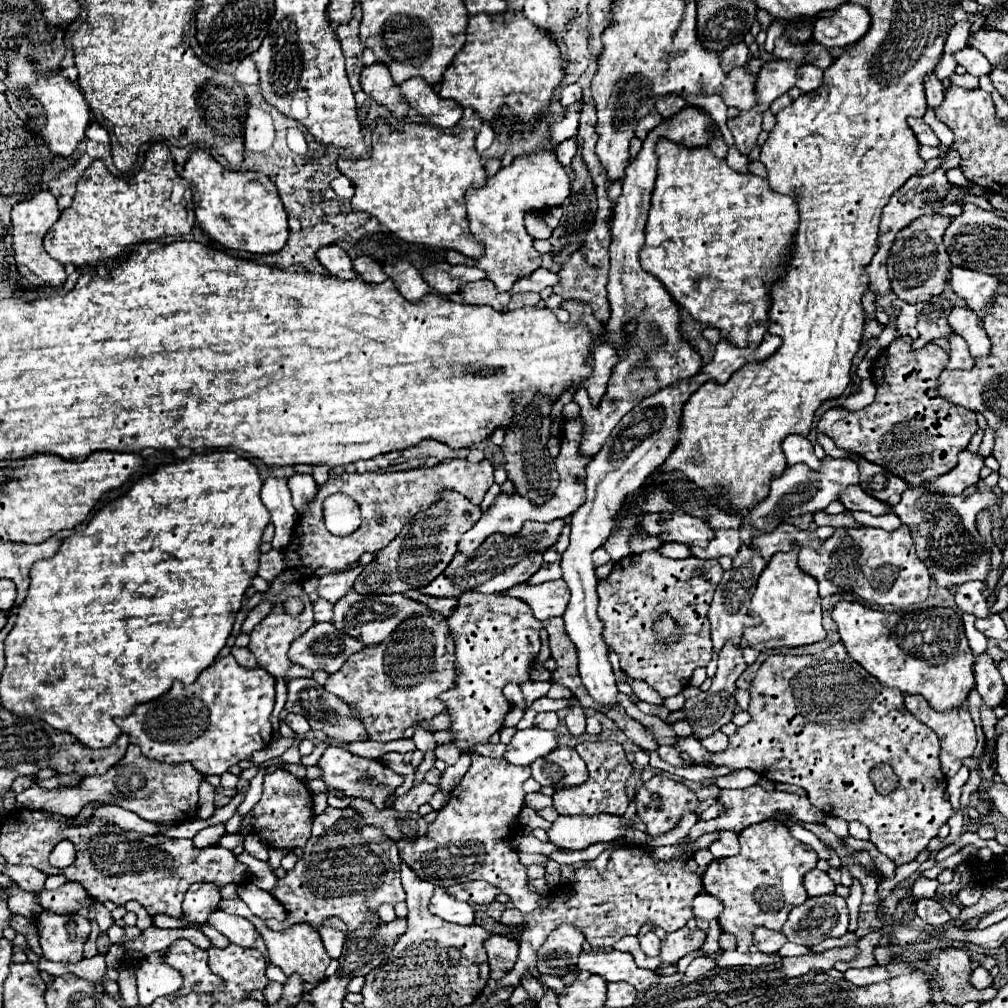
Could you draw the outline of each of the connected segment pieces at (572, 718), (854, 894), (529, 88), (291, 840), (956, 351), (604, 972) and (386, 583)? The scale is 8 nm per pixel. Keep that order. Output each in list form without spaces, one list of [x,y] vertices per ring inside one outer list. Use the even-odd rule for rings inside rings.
[[[571,697],[571,709],[569,709],[569,715],[565,717],[565,723],[567,723],[567,729],[573,737],[579,737],[585,733],[585,715],[583,715],[583,709],[579,705],[579,701],[575,697]]]
[[[853,877],[853,885],[850,886],[850,894],[845,899],[851,923],[849,923],[848,931],[855,931],[857,929],[857,915],[859,915],[859,905],[863,897],[863,887],[859,883],[859,879]]]
[[[481,13],[469,19],[467,41],[447,67],[439,95],[457,101],[461,107],[471,107],[505,143],[515,133],[533,129],[531,119],[541,119],[541,115],[549,113],[553,91],[563,77],[559,47],[541,27],[531,25],[521,13]]]
[[[277,769],[265,775],[263,781],[263,795],[259,803],[251,809],[253,815],[253,835],[265,843],[267,847],[275,849],[301,849],[305,847],[307,839],[312,833],[313,795],[307,789],[305,781],[297,779],[285,769]]]
[[[951,335],[949,337],[949,363],[947,363],[947,369],[961,369],[961,371],[969,371],[973,367],[973,359],[969,357],[969,349],[967,349],[967,343],[963,337],[959,335]]]
[[[615,949],[581,953],[577,971],[589,971],[589,973],[601,975],[605,981],[627,981],[641,993],[659,985],[663,979],[663,975],[655,971],[637,967],[631,953],[623,953]]]
[[[441,491],[439,501],[433,503],[431,513],[419,511],[405,527],[401,535],[377,551],[375,559],[363,567],[361,575],[357,577],[353,589],[357,593],[407,593],[409,589],[419,589],[431,583],[453,559],[457,553],[457,543],[461,535],[475,525],[481,517],[481,507],[465,499],[465,495],[455,491]]]

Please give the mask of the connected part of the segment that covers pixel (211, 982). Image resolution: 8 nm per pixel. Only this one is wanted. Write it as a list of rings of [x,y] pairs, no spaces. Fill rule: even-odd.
[[[187,939],[173,941],[163,955],[163,963],[177,969],[183,977],[183,985],[177,991],[177,995],[185,995],[185,993],[193,993],[193,991],[211,993],[211,991],[219,991],[225,985],[225,981],[221,977],[217,977],[209,971],[207,951],[195,947]]]

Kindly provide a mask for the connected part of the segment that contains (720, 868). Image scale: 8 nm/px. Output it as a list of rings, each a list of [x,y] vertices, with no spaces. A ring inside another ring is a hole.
[[[775,819],[749,825],[739,833],[739,841],[741,853],[729,859],[715,859],[705,869],[701,881],[705,891],[721,899],[725,905],[723,913],[719,915],[721,931],[735,935],[737,951],[747,953],[757,927],[781,931],[789,911],[807,901],[801,879],[815,867],[819,857],[805,843],[793,839],[789,829]]]

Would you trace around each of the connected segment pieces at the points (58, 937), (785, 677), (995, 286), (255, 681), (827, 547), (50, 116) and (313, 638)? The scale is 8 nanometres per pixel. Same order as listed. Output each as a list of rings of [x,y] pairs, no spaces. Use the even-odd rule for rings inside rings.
[[[43,911],[37,917],[39,943],[41,943],[45,959],[67,961],[67,963],[75,963],[75,961],[83,959],[83,943],[91,931],[89,919],[75,915],[75,923],[77,923],[77,939],[75,941],[69,939],[69,933],[65,929],[67,921],[69,921],[69,917],[63,917],[63,915],[57,915],[51,911]]]
[[[835,643],[817,655],[767,657],[757,671],[749,693],[751,701],[747,713],[751,715],[751,721],[729,737],[727,751],[711,753],[707,757],[715,765],[727,765],[733,769],[747,767],[773,783],[793,783],[803,787],[809,801],[823,813],[845,821],[855,819],[867,825],[871,841],[883,855],[893,859],[895,865],[913,861],[927,847],[927,839],[935,837],[939,827],[953,815],[951,803],[945,803],[943,799],[947,779],[939,765],[937,733],[905,711],[903,693],[897,689],[885,689],[873,675],[869,675],[847,655],[843,643]],[[877,763],[891,765],[899,777],[901,787],[889,795],[877,795],[869,781],[869,771]]]
[[[953,267],[951,289],[967,301],[969,309],[975,313],[985,313],[999,291],[999,279],[963,267]]]
[[[227,655],[217,659],[205,671],[201,671],[195,683],[183,685],[175,681],[167,693],[149,703],[137,705],[137,711],[133,711],[129,717],[115,719],[115,723],[121,727],[123,733],[129,735],[129,741],[137,745],[141,753],[151,759],[167,763],[191,761],[193,767],[203,775],[221,775],[229,767],[237,765],[243,759],[249,759],[255,751],[271,743],[273,729],[269,717],[273,705],[275,705],[275,677],[261,667],[245,669],[235,661],[233,655]]]
[[[901,525],[895,531],[875,527],[839,527],[821,543],[819,549],[803,547],[799,551],[799,567],[817,579],[819,597],[835,593],[857,597],[869,605],[893,605],[907,609],[919,605],[929,595],[931,575],[925,563],[915,555],[915,543],[909,527]]]
[[[25,57],[11,61],[5,85],[7,101],[11,103],[11,109],[17,113],[17,117],[25,123],[45,123],[41,129],[41,137],[45,139],[47,147],[59,157],[69,157],[83,141],[85,129],[91,123],[91,109],[81,89],[61,73],[51,73],[47,77],[35,75],[35,67]]]
[[[315,623],[305,635],[293,641],[289,659],[311,671],[323,669],[327,673],[335,673],[361,649],[365,649],[361,639],[353,639],[343,631],[337,631],[333,623]]]

